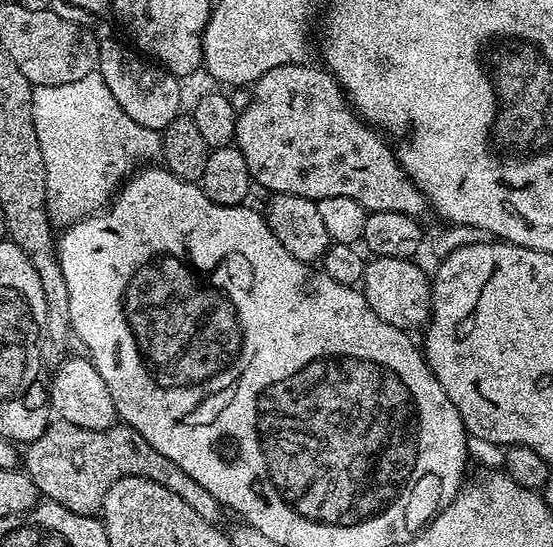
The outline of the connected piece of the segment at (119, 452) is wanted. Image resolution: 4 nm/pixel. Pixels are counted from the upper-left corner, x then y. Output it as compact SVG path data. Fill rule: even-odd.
M63 419L51 421L44 429L44 433L36 437L36 441L25 444L24 470L35 482L39 496L45 497L51 503L64 505L64 509L72 509L72 513L81 515L97 516L101 512L108 489L112 489L116 481L133 475L156 481L156 485L164 485L164 489L172 489L172 493L185 499L198 501L198 498L203 498L204 495L202 487L194 483L192 477L185 475L180 465L176 465L176 461L171 461L170 458L164 457L164 453L152 449L152 445L144 441L139 431L125 425L115 425L108 431L93 431L80 429L80 425L72 425Z

